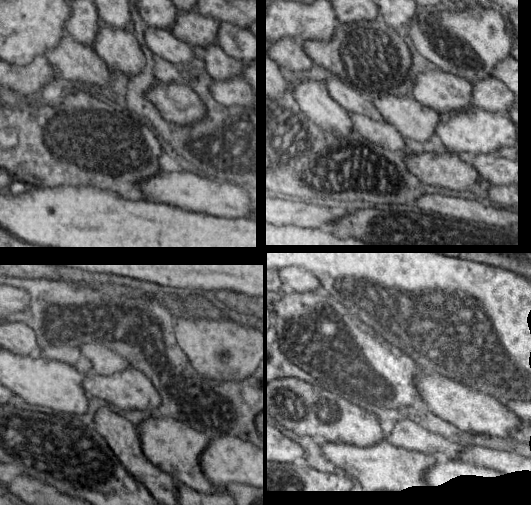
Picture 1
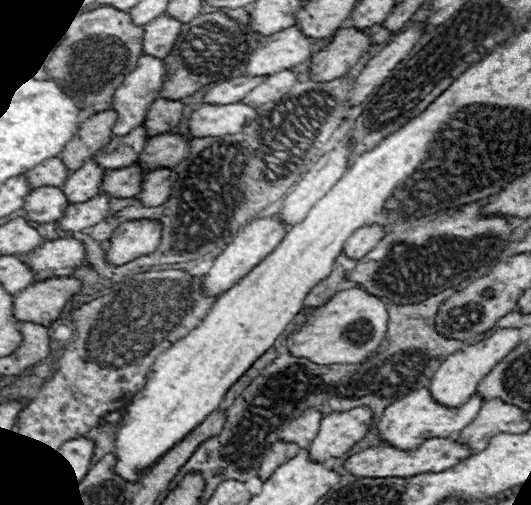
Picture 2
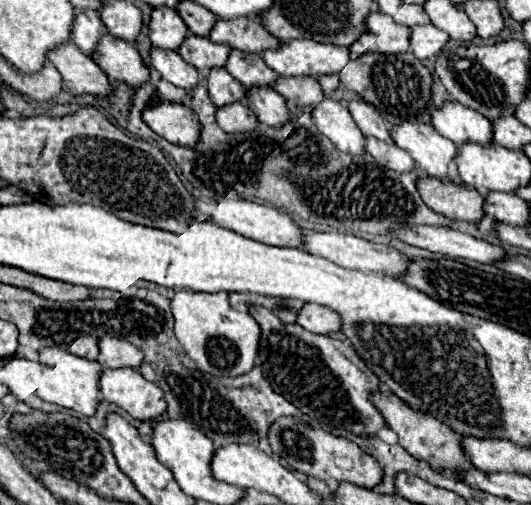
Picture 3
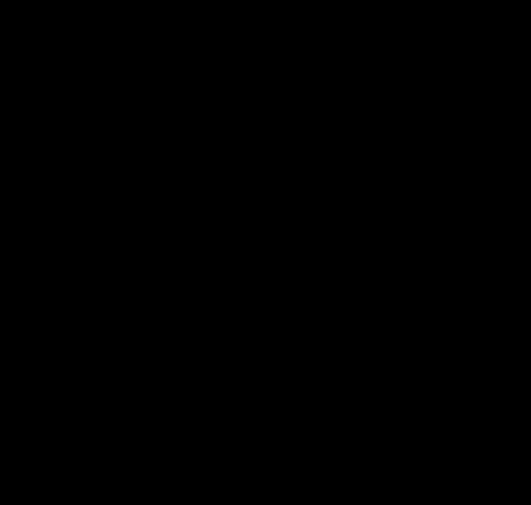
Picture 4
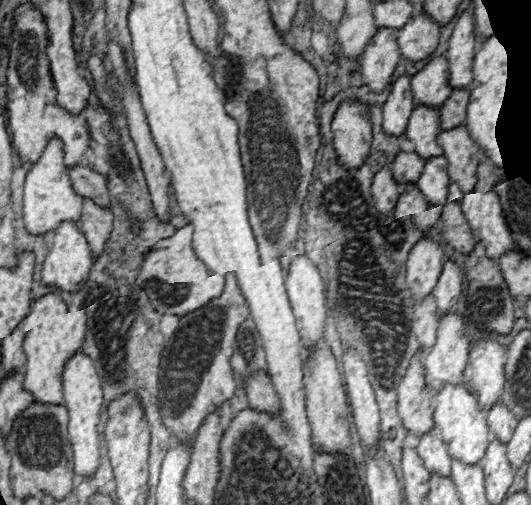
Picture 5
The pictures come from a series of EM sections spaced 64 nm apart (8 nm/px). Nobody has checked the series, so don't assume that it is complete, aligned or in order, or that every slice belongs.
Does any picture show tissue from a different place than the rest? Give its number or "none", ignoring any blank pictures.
none

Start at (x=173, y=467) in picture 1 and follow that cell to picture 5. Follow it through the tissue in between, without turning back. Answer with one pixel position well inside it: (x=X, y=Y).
(x=56, y=336)

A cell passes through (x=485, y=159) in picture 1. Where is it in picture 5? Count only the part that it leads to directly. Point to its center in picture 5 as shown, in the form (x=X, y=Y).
(x=431, y=452)

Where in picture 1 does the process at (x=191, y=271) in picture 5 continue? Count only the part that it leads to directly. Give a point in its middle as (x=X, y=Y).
(x=220, y=349)

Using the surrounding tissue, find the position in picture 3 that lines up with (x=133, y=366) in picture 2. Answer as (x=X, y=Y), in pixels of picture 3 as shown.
(x=73, y=189)

